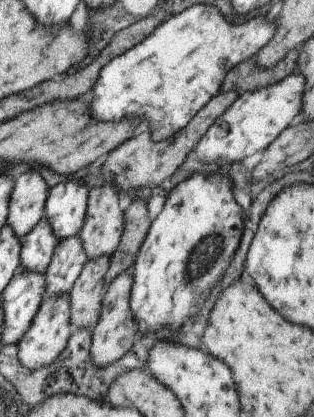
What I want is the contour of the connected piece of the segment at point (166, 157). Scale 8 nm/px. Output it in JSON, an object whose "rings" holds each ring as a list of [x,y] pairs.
{"rings":[[[236,90],[220,91],[210,101],[207,101],[207,104],[198,113],[195,113],[182,129],[171,133],[170,137],[165,137],[164,140],[155,142],[151,138],[151,131],[144,125],[141,133],[113,148],[100,166],[100,173],[111,178],[116,183],[117,189],[121,191],[136,189],[136,187],[153,188],[176,171],[176,168],[186,159],[186,155],[192,153],[193,147],[200,141],[203,133],[206,133],[210,124],[224,113],[224,110],[238,95]]]}

